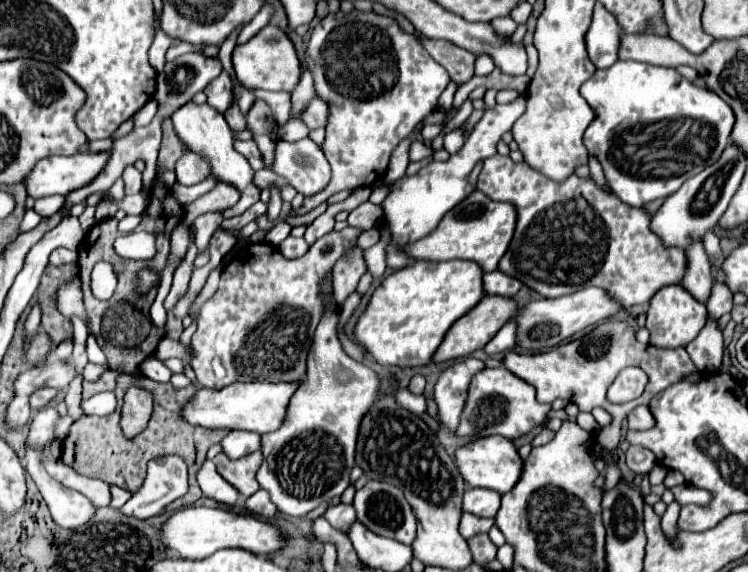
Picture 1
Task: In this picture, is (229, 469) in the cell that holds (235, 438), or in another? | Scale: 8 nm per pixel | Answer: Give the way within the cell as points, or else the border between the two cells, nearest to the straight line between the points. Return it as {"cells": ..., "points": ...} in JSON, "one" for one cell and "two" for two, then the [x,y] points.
{"cells":"two","points":[[223,452],[227,454],[229,458],[236,460],[242,458],[243,456],[247,456],[247,454],[252,454],[256,451],[261,451]]}

